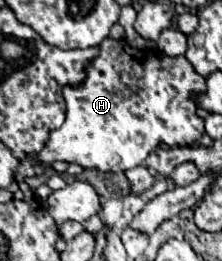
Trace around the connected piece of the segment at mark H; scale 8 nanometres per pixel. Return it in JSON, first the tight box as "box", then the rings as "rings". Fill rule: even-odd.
{"box":[16,39,206,181],"rings":[[[106,39],[100,45],[100,53],[86,67],[86,79],[78,85],[64,85],[62,95],[66,99],[66,121],[60,129],[52,131],[48,141],[38,153],[28,153],[20,159],[16,169],[16,181],[44,175],[54,161],[78,163],[84,169],[122,173],[144,163],[148,153],[158,145],[192,147],[204,135],[204,119],[196,115],[198,93],[206,93],[206,81],[200,77],[186,57],[166,57],[158,51],[140,51],[126,39]]]}

